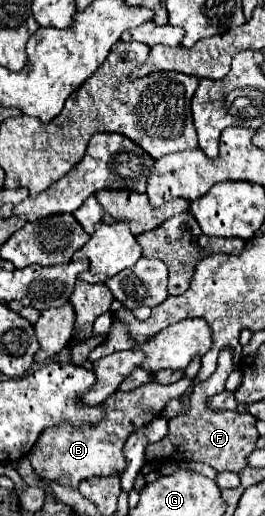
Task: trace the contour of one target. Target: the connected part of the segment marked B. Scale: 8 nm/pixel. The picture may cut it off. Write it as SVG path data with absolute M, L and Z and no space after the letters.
M179 379L177 383L171 385L159 385L157 381L151 381L129 393L117 391L113 393L113 397L103 401L107 413L99 425L89 425L81 429L69 425L57 425L45 429L37 439L37 445L33 445L33 449L29 451L29 461L33 465L33 471L41 479L51 479L71 489L79 489L79 483L91 479L93 475L95 477L121 475L127 467L123 445L129 439L129 435L139 429L145 429L159 415L157 411L165 407L169 399L181 397L189 385L191 379Z

